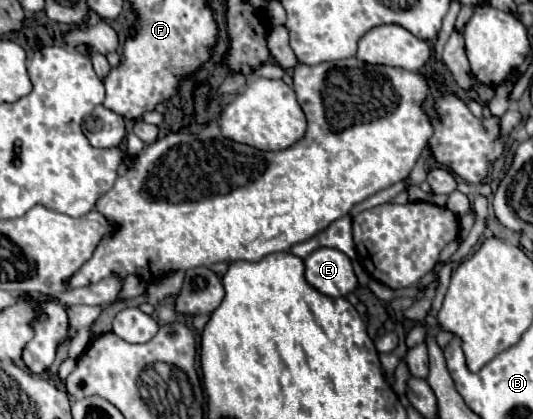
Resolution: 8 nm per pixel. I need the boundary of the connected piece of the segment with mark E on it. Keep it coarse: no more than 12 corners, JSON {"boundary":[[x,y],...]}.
{"boundary":[[339,249],[305,257],[305,279],[329,297],[357,287]]}

